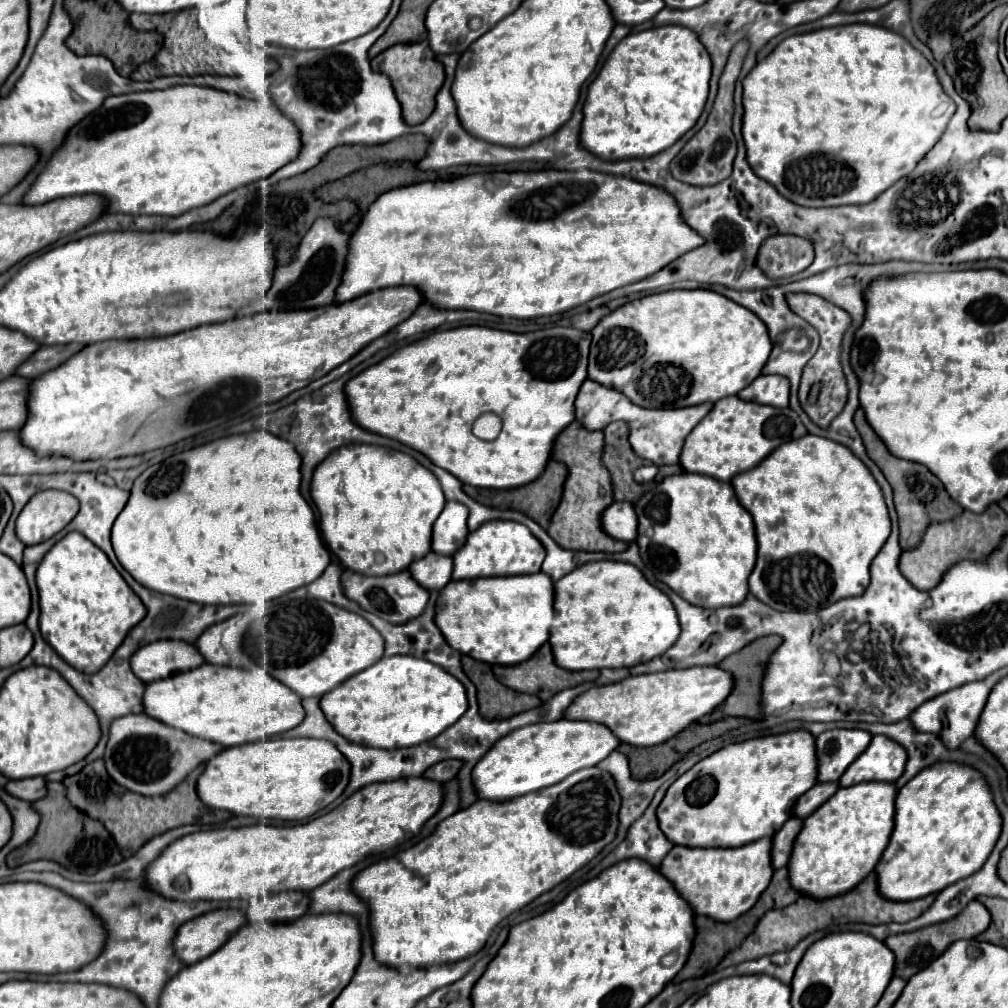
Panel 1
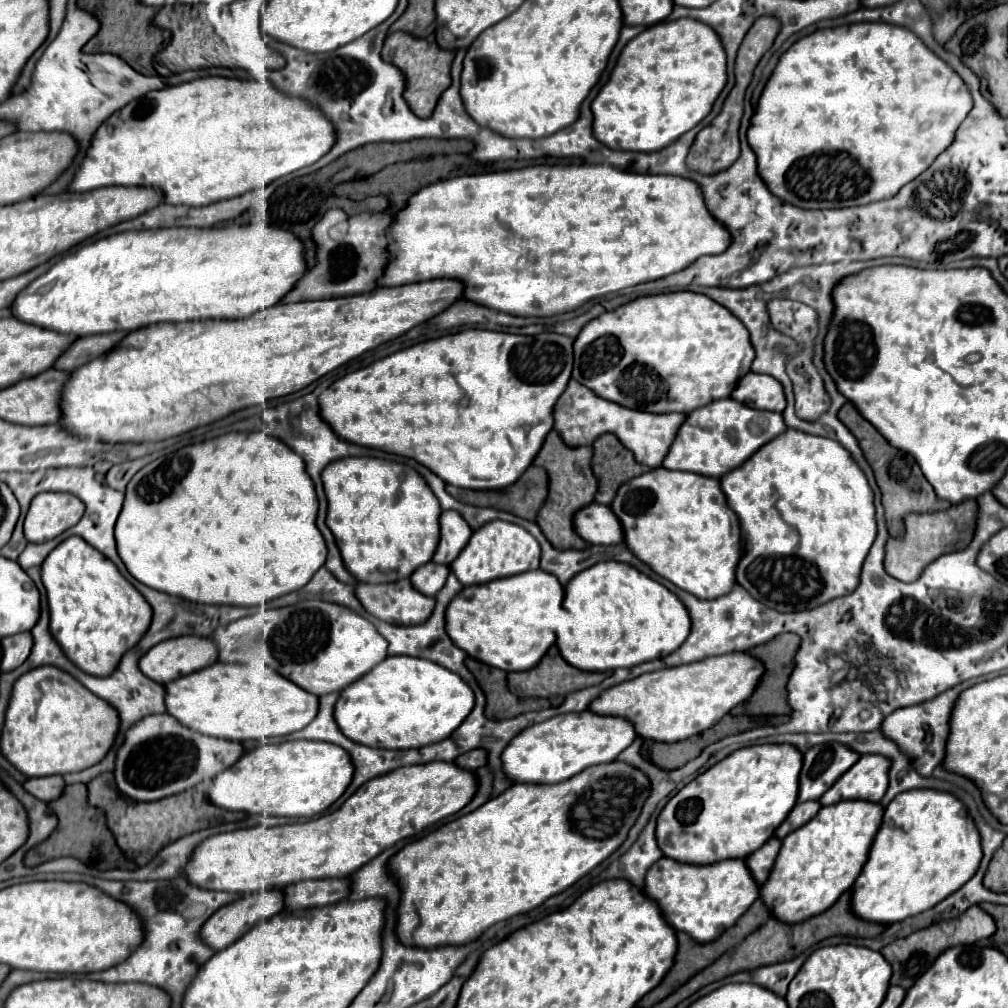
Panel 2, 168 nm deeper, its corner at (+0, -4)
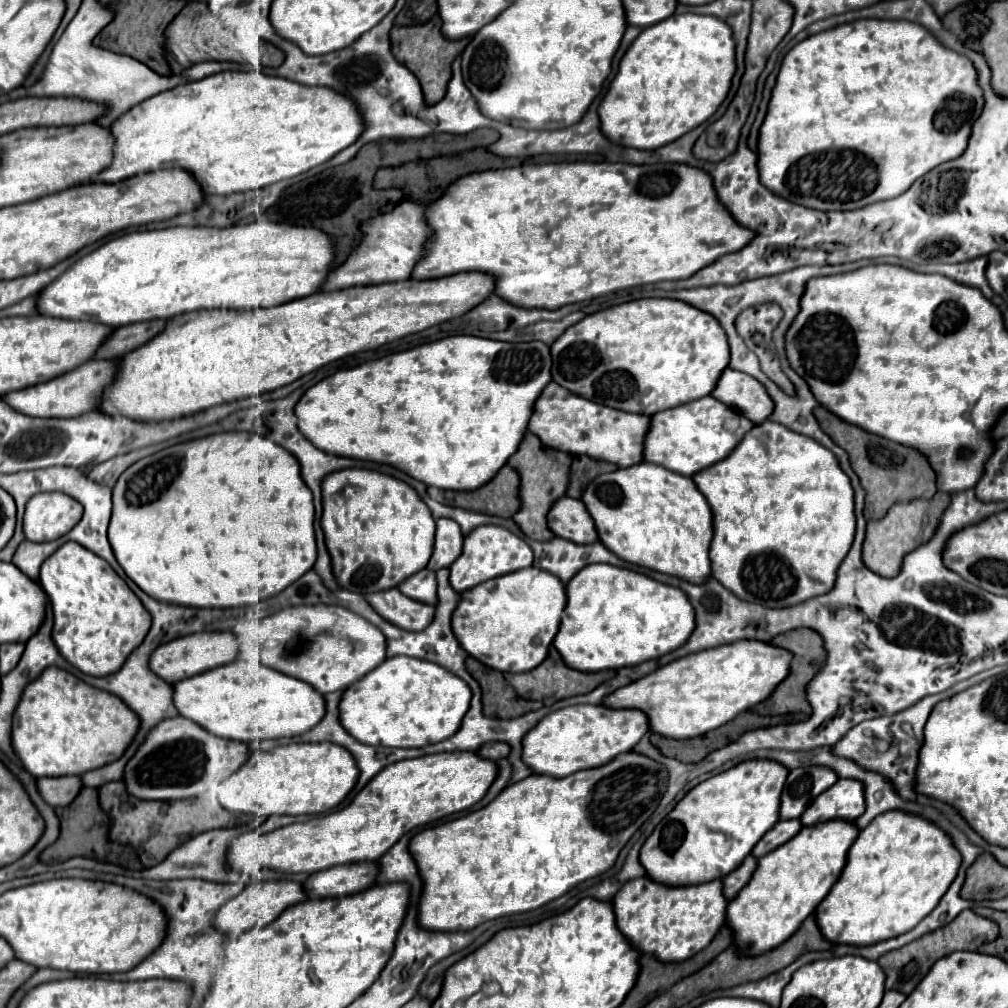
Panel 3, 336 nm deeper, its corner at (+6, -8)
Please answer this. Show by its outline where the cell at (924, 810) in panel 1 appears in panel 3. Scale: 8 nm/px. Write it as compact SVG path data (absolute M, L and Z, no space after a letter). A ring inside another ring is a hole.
M890 811L890 815L878 815L878 819L870 823L870 827L858 833L854 845L848 851L848 863L842 875L832 885L824 901L816 907L814 915L818 929L822 931L822 937L826 941L854 947L874 945L878 941L898 937L916 927L916 923L922 921L938 905L938 901L954 881L960 863L962 857L952 847L950 837L936 825L904 811Z

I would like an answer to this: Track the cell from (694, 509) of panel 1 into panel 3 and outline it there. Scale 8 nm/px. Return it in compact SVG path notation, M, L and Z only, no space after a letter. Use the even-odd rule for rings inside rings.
M640 461L636 465L620 467L594 477L582 491L582 501L594 519L600 543L620 559L666 575L690 579L692 583L702 583L702 579L710 575L708 547L712 539L712 511L690 477L672 473L654 463Z

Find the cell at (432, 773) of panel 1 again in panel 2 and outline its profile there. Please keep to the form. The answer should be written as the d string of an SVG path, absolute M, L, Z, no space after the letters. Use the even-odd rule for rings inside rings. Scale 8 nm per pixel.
M468 751L460 757L456 757L456 765L466 771L476 771L478 767L486 765L486 755L484 755L484 751Z

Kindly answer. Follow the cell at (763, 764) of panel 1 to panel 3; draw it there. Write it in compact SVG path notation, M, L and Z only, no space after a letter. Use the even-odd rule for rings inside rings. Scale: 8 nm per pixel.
M752 759L690 789L686 797L672 809L672 813L664 817L656 825L652 835L644 841L640 849L640 863L646 869L646 875L652 881L656 879L656 883L664 885L700 885L726 877L750 855L758 839L762 839L762 835L778 821L778 795L782 791L786 775L786 767L778 767L778 763L774 761Z

